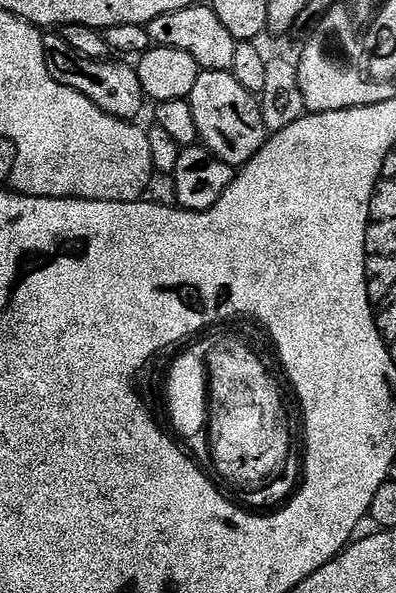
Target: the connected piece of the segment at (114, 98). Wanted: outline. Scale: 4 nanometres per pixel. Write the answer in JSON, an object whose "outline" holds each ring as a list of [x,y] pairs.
{"outline":[[[57,32],[44,33],[43,47],[45,64],[49,64],[49,76],[53,76],[57,84],[65,84],[73,88],[73,92],[81,92],[81,96],[93,100],[93,104],[97,104],[97,108],[101,108],[109,116],[124,120],[138,119],[138,114],[143,110],[145,95],[141,88],[138,69],[130,61],[90,59],[89,56],[83,56],[71,48]]]}

